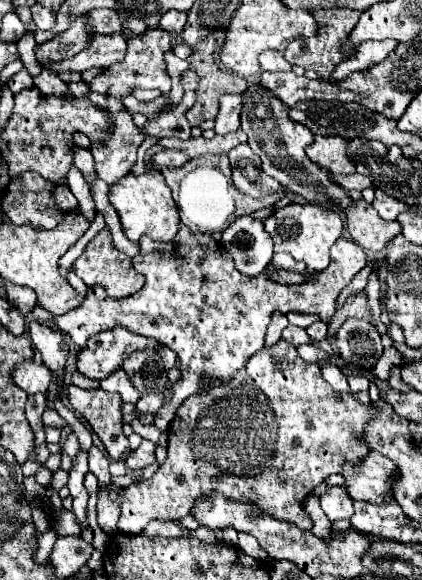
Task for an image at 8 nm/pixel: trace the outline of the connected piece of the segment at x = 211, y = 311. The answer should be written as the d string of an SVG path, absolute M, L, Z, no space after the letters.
M180 226L174 242L178 248L170 256L134 256L136 272L144 274L146 278L144 288L134 296L116 300L106 296L102 286L94 286L88 290L80 306L62 316L54 316L54 326L82 348L90 336L122 326L140 336L160 340L178 354L182 380L174 386L170 404L164 404L156 412L154 420L162 432L172 422L176 408L202 388L202 372L210 372L222 380L228 380L248 362L252 354L264 348L264 332L274 312L304 312L328 322L334 314L334 304L340 290L366 266L364 250L352 240L340 238L332 248L332 260L326 270L302 284L278 284L266 270L254 278L236 270L230 254L208 234L196 236L190 234L186 226Z

